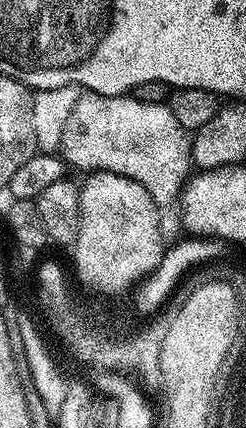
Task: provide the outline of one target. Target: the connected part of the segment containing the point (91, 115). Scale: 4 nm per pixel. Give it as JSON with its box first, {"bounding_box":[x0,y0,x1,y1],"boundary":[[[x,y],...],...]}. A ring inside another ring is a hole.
{"bounding_box":[61,91,193,206],"boundary":[[[80,91],[63,136],[61,156],[70,167],[72,164],[80,168],[83,174],[112,172],[137,182],[160,206],[180,199],[193,172],[187,129],[173,118],[167,104],[141,102],[134,94],[102,96]]]}

